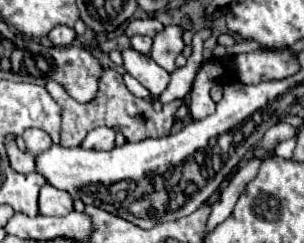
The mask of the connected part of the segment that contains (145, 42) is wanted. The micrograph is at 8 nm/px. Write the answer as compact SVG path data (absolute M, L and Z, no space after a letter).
M133 36L131 38L131 46L135 50L139 50L141 54L149 54L149 48L153 44L153 38L151 36Z

